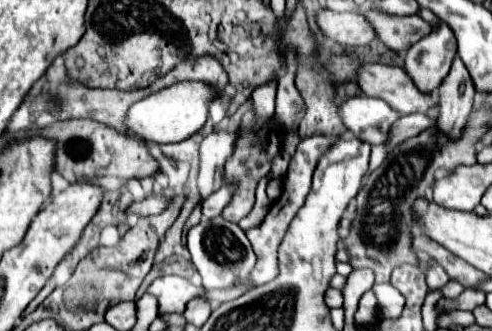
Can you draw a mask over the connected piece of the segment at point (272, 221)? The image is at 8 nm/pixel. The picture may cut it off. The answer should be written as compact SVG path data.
M313 135L313 137L307 137L307 139L301 139L301 143L297 145L297 151L289 163L289 171L283 179L283 193L279 199L273 201L267 217L263 219L263 223L259 227L253 227L247 231L247 237L253 245L253 251L257 255L257 265L253 269L253 283L255 285L263 285L263 283L269 283L277 277L277 249L281 245L281 239L285 237L285 231L289 227L289 223L293 221L293 217L297 215L297 211L301 209L301 205L305 203L309 191L311 191L311 175L315 171L315 165L319 161L319 157L323 155L323 151L327 151L329 147L329 139L325 137L319 137L319 135Z

